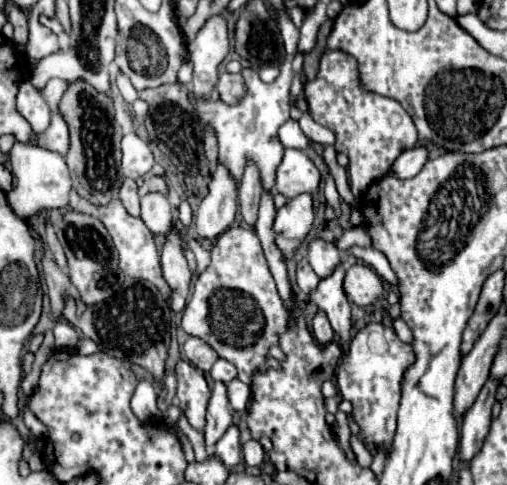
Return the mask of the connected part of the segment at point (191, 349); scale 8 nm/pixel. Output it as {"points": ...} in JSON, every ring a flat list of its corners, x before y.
{"points":[[193,336,185,342,183,350,185,350,185,356,189,358,189,362,195,364,203,372,209,372,211,366,215,364,215,360,219,358,217,352,207,342,203,342,199,338,193,338]]}

